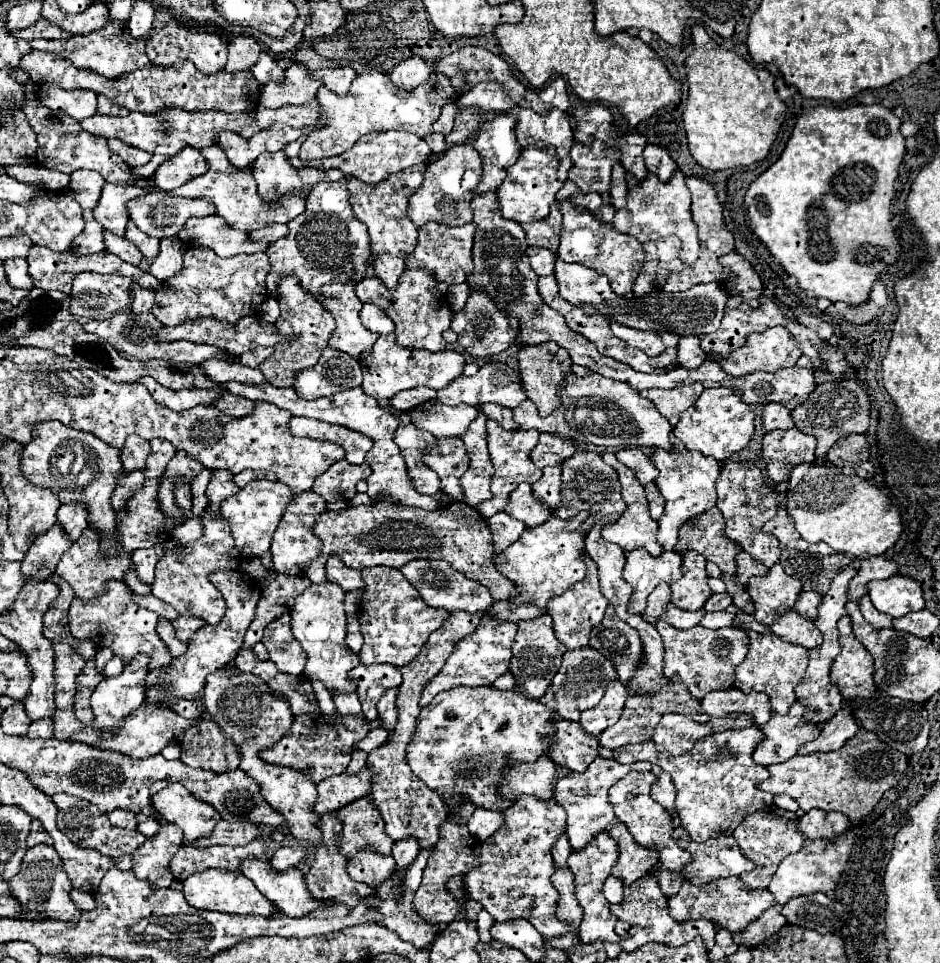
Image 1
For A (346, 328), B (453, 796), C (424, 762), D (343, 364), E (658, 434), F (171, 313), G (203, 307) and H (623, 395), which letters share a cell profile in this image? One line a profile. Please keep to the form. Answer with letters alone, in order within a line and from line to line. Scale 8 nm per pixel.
A
B C
D
E H
F G

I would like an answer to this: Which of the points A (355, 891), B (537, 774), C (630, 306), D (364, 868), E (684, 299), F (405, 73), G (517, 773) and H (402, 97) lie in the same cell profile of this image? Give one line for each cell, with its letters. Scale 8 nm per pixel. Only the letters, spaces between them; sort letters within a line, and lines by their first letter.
A
B G
C E
D
F
H

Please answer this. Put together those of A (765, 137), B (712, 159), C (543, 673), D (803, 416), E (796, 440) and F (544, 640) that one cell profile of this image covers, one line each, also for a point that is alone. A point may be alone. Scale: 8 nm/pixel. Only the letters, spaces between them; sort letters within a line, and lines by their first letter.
A B
C F
D
E

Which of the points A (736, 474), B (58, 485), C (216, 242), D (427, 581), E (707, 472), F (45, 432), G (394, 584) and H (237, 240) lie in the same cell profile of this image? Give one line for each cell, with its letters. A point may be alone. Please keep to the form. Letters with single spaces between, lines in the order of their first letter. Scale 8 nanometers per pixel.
A
B F
C H
D
E
G

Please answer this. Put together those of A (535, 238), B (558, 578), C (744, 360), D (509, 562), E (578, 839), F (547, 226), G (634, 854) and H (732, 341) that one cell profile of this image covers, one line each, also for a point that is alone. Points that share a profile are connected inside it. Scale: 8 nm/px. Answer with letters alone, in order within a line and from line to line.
A F
B D
C
E
G
H

